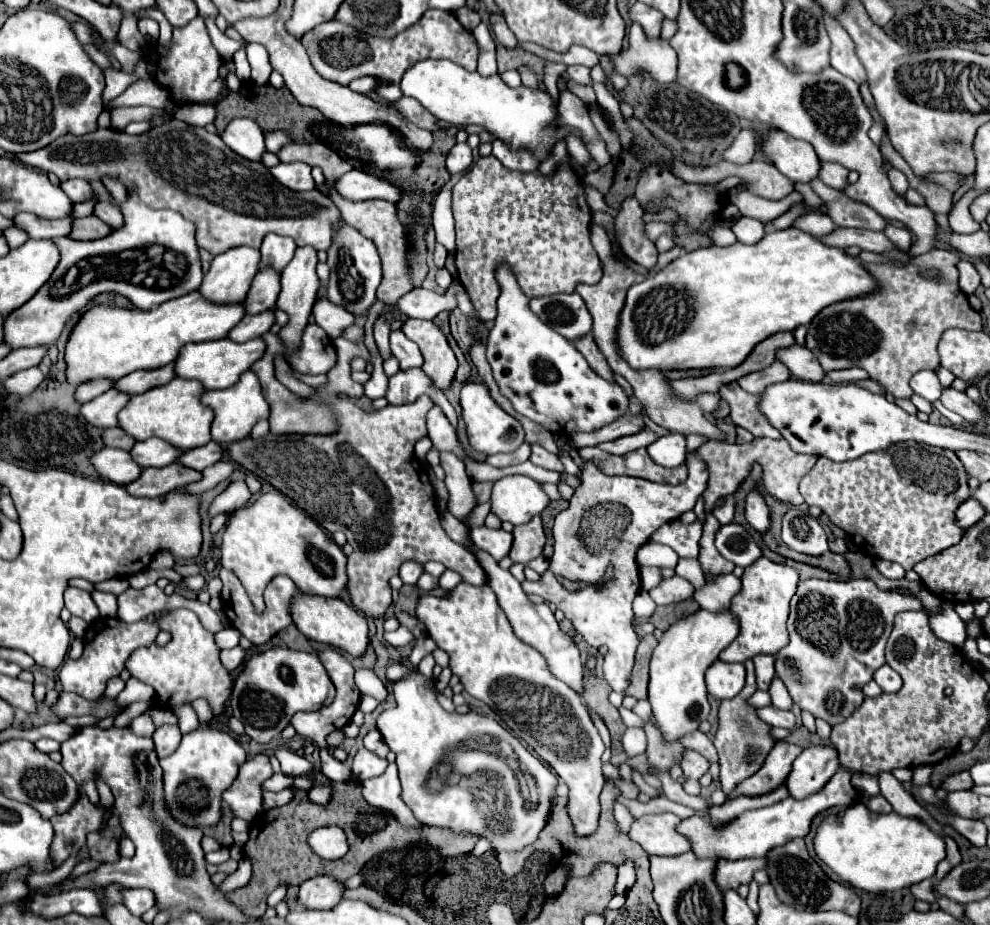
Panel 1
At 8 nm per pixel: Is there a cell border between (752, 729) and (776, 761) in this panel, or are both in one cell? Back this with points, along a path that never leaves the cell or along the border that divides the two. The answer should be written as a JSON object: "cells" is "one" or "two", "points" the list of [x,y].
{"cells":"two","points":[[727,795],[732,793],[741,782],[746,781],[749,776],[756,774],[757,770],[761,769],[776,741]]}

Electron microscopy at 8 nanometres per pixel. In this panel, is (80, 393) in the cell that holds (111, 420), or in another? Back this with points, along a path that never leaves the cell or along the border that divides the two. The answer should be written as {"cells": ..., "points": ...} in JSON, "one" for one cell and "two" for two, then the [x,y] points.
{"cells":"two","points":[[80,405],[90,402],[91,400],[93,400],[93,398],[97,398],[97,396],[104,394],[107,390],[110,390],[113,387]]}

